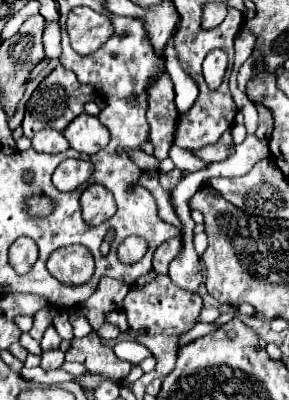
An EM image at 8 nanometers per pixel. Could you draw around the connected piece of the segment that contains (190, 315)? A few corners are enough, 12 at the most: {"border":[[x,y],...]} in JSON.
{"border":[[168,276],[124,298],[136,342],[156,358],[142,382],[170,374],[180,336],[204,304]]}

